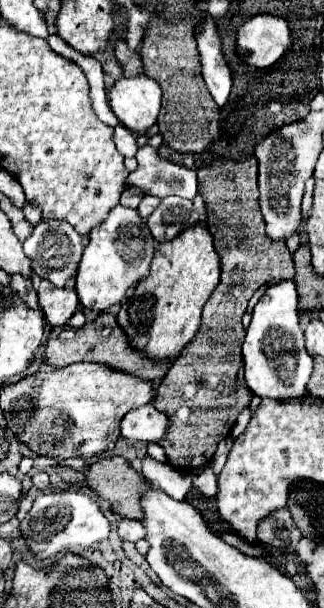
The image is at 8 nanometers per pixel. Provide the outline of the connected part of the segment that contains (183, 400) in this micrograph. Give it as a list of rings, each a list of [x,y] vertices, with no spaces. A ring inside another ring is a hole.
[[[245,156],[241,160],[233,158],[215,158],[209,166],[197,170],[199,178],[199,194],[205,198],[207,206],[207,226],[209,232],[215,236],[215,250],[221,256],[221,282],[207,300],[201,316],[201,326],[195,334],[195,338],[185,346],[185,350],[179,354],[179,358],[173,360],[167,376],[157,388],[155,396],[155,408],[169,414],[169,434],[165,436],[165,442],[159,442],[165,448],[167,462],[181,470],[181,472],[193,472],[199,466],[205,466],[211,462],[211,456],[217,450],[217,444],[231,434],[231,428],[235,426],[235,420],[241,410],[245,410],[251,404],[253,392],[245,382],[237,382],[239,368],[243,364],[241,358],[241,344],[245,338],[245,328],[241,324],[241,316],[247,310],[247,304],[251,296],[265,284],[277,282],[277,280],[293,280],[295,268],[293,268],[293,256],[287,250],[285,242],[273,242],[265,232],[265,220],[259,210],[259,188],[257,188],[257,158]],[[211,348],[219,348],[217,354],[211,356]]]

